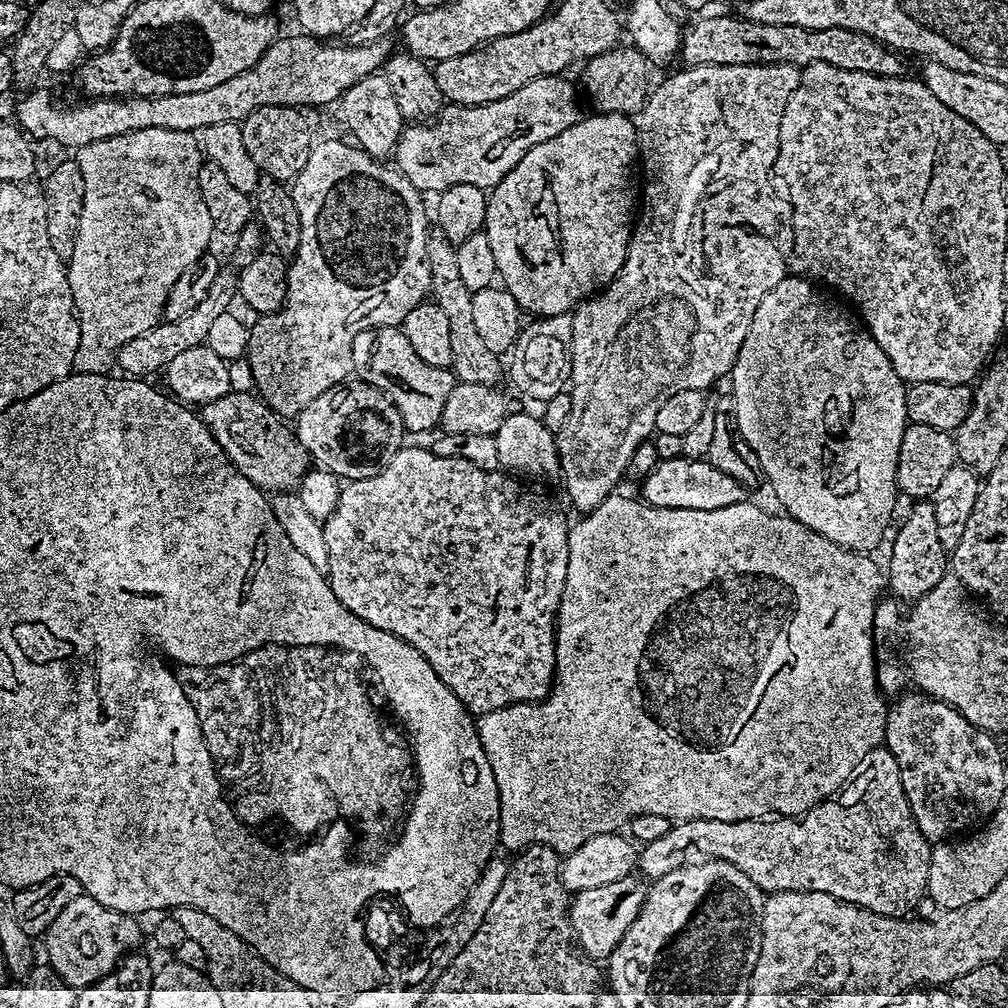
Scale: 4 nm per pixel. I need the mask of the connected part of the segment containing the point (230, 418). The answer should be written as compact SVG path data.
M230 391L222 398L203 405L198 412L200 421L222 446L230 462L242 475L250 478L265 494L296 492L302 478L308 473L310 457L298 442L295 431L269 408L259 395L252 392Z

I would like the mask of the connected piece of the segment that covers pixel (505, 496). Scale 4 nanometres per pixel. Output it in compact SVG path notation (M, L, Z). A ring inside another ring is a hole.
M405 446L394 454L394 458L390 458L390 462L378 474L347 481L340 490L338 510L323 521L328 555L326 579L334 590L334 598L338 598L338 602L342 602L350 614L362 618L362 622L378 630L386 630L386 634L394 634L402 638L402 642L414 646L414 650L418 650L418 654L422 654L422 658L434 666L434 674L446 682L448 689L476 718L511 704L547 700L556 674L556 618L560 611L562 590L566 586L570 520L546 497L531 492L527 486L527 483L503 470L487 472L474 466L474 462L466 462L466 458L442 458L428 446Z

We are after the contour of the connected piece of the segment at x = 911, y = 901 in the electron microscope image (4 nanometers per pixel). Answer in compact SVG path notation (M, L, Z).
M881 746L870 750L866 754L866 758L862 758L858 762L858 766L856 767L856 771L852 773L852 777L848 779L847 784L835 796L823 800L821 804L815 804L810 811L802 813L801 816L776 816L775 818L735 820L734 822L722 822L721 820L682 820L673 823L672 828L666 830L664 837L657 838L656 841L643 845L639 849L638 872L641 877L654 881L666 874L670 874L670 870L678 870L687 864L701 864L703 860L721 860L722 862L730 862L730 866L738 866L738 870L742 870L742 874L746 874L746 878L750 878L750 882L754 882L754 886L758 886L766 894L774 892L821 892L822 894L830 894L847 904L857 904L860 908L870 910L879 916L904 918L909 915L907 912L920 899L922 901L925 899L928 891L928 875L930 874L932 849L933 845L922 834L922 830L918 830L918 826L914 822L914 814L910 810L910 802L906 802L906 790L902 790L902 774L900 773L898 762L894 762L894 754L890 754L888 748Z

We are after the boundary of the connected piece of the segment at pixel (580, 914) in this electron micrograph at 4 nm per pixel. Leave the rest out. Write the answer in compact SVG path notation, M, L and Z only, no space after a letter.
M635 875L609 882L607 886L594 886L590 890L575 893L568 909L572 923L572 934L581 952L593 962L607 961L609 954L626 938L626 930L634 923L634 918L644 905L646 884Z

